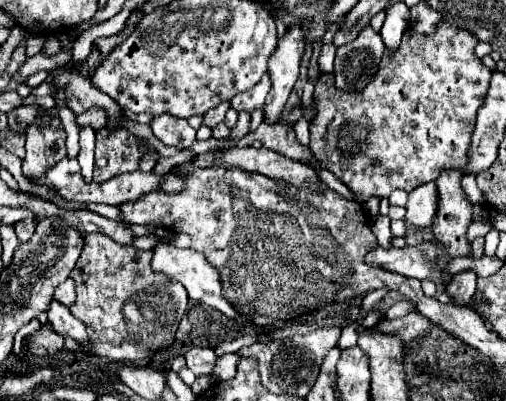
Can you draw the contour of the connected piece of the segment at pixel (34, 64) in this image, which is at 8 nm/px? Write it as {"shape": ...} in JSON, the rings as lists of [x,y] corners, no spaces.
{"shape":[[[72,51],[60,52],[53,56],[38,53],[38,55],[30,57],[30,59],[26,61],[26,65],[24,65],[24,67],[20,67],[20,75],[26,79],[26,77],[30,77],[32,73],[36,73],[36,71],[40,71],[40,69],[50,71],[58,66],[64,66],[72,60]]]}

